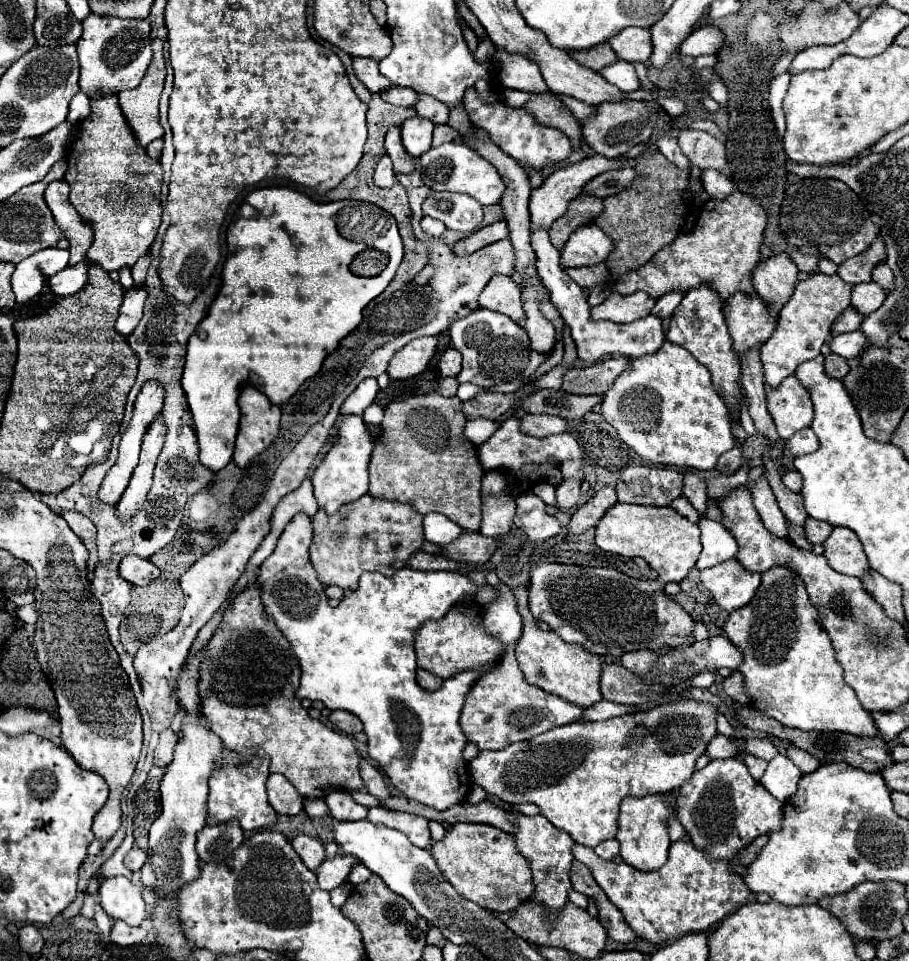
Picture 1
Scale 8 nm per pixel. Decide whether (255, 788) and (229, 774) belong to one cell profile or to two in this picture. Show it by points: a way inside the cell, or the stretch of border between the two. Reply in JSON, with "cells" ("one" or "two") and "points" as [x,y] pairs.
{"cells":"one","points":[[243,778]]}

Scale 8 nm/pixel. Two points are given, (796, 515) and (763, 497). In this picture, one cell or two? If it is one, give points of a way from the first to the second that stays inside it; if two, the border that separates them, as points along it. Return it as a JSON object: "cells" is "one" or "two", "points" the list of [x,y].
{"cells":"two","points":[[765,476],[773,494],[775,494],[779,508],[781,508],[789,523]]}

